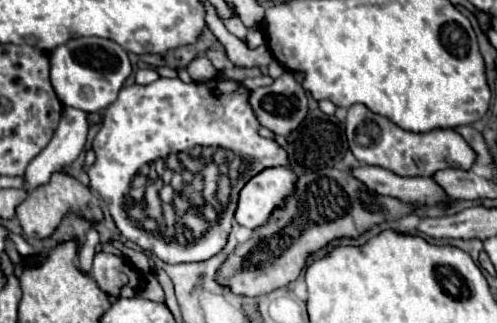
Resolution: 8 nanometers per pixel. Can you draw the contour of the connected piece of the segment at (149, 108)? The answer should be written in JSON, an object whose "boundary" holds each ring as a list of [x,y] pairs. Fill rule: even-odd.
{"boundary":[[[158,77],[150,85],[134,83],[130,87],[122,87],[118,99],[108,107],[108,113],[104,109],[102,127],[92,141],[96,163],[88,169],[88,179],[90,179],[88,187],[94,193],[100,193],[100,197],[106,201],[108,211],[116,227],[120,229],[122,237],[130,239],[144,251],[150,251],[164,263],[206,261],[226,247],[232,229],[234,205],[224,209],[216,225],[212,225],[210,231],[202,235],[196,243],[180,245],[176,241],[164,241],[162,237],[156,237],[146,229],[138,227],[134,221],[130,221],[124,209],[124,197],[130,191],[132,177],[138,173],[142,165],[168,157],[170,153],[180,153],[194,147],[220,147],[224,143],[224,149],[230,149],[240,157],[248,157],[250,167],[244,171],[240,183],[246,183],[252,175],[258,175],[268,167],[282,167],[282,165],[288,167],[288,159],[280,159],[280,155],[288,155],[288,153],[276,141],[258,135],[260,123],[248,103],[248,95],[250,91],[238,81],[218,79],[218,77],[204,83],[196,83],[196,81],[184,83],[178,77],[176,79]],[[212,87],[238,87],[238,89],[232,93],[214,93]]]}

